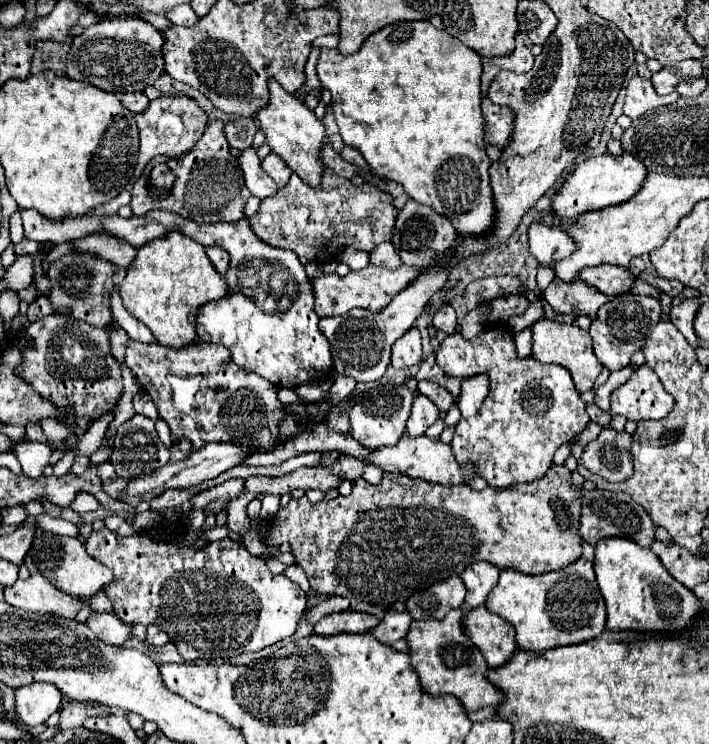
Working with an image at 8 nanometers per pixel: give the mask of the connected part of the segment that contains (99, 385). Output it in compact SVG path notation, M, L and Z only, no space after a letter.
M51 314L29 324L25 330L25 338L31 338L31 342L35 340L35 346L31 346L27 354L23 354L23 366L19 366L19 378L31 382L31 386L35 386L35 392L43 394L43 398L51 398L55 406L73 406L71 410L75 410L77 428L89 430L99 416L115 408L123 392L123 382L121 382L121 366L115 364L115 358L111 358L109 348L111 344L105 328L97 328L87 322L75 322L75 318Z

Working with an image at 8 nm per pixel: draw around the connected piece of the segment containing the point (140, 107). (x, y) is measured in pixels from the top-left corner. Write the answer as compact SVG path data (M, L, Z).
M137 92L137 94L123 94L123 96L119 96L119 100L121 100L121 104L123 106L127 106L131 112L143 112L145 108L147 108L147 104L149 104L149 98L143 94L143 92Z

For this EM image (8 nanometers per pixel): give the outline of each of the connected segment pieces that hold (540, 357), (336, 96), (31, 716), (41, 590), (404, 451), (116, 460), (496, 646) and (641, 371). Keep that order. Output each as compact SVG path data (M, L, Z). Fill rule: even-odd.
M541 318L539 322L535 322L531 326L531 334L533 334L531 356L537 362L541 362L541 364L561 364L561 366L565 366L571 372L571 378L573 378L575 388L579 392L593 390L593 382L599 376L599 372L603 370L603 366L597 362L597 358L593 354L589 332L581 330L575 324L555 322L555 320L549 320L549 318Z
M407 20L407 22L395 22L391 26L385 26L383 30L377 30L375 34L371 34L371 38L367 38L363 42L363 46L359 50L351 54L341 54L337 49L335 51L322 48L319 62L317 62L317 76L331 90L333 112L335 112L335 120L337 120L339 132L343 136L343 142L357 148L363 154L365 162L369 164L369 168L375 176L401 184L403 190L415 202L431 206L433 210L437 210L437 214L443 214L445 218L449 218L451 224L455 226L459 238L483 238L483 236L491 234L491 230L495 226L495 200L491 194L491 180L489 180L489 172L487 172L491 166L491 160L485 152L485 120L483 120L483 112L481 112L481 58L479 58L479 54L475 54L473 50L463 46L463 42L451 38L447 32L437 30L429 22Z
M35 682L23 688L15 690L15 714L19 720L33 728L39 724L45 724L47 718L57 712L61 704L61 694L53 684Z
M31 574L27 580L19 578L15 584L7 586L3 594L5 602L15 608L39 614L55 614L63 618L75 618L77 610L83 606L73 596L57 590L41 574Z
M403 436L395 446L381 446L377 448L373 454L369 456L359 456L361 462L365 464L373 464L385 472L395 472L395 474L407 474L411 478L421 478L421 480L431 480L431 482L439 482L445 486L451 484L463 484L465 478L475 478L475 470L473 466L459 466L451 446L443 444L441 440L433 440L427 436L419 436L419 438L411 438L411 436Z
M135 414L129 422L117 428L115 434L115 450L111 454L111 464L115 466L115 476L117 478L137 478L139 474L147 474L155 468L161 468L169 462L169 450L165 444L157 438L155 422L149 420L143 414Z
M485 606L471 608L463 616L463 630L467 638L479 646L489 668L499 668L515 654L515 630L505 618L489 614Z
M639 366L631 378L613 390L611 412L627 420L661 420L673 410L673 396L649 366Z

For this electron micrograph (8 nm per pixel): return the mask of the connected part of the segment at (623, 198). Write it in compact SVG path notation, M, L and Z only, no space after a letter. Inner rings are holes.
M609 152L603 156L593 156L579 164L577 170L565 180L563 188L553 198L553 210L559 216L575 218L591 210L601 210L619 202L627 202L639 192L639 186L643 186L645 176L647 168L643 166L643 162L639 162L635 156L627 152L623 152L621 156L613 156Z

